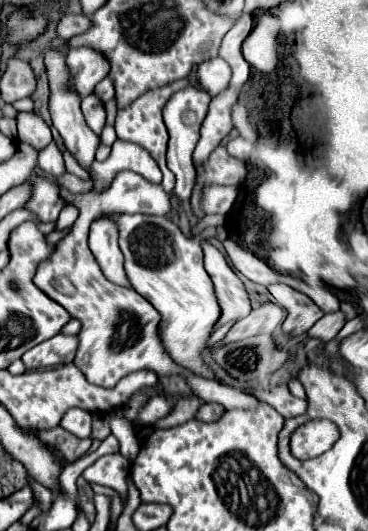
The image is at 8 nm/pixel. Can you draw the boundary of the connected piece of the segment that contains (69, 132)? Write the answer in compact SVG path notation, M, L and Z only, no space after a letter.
M48 50L44 62L46 62L46 68L48 68L48 78L50 78L50 116L52 116L52 124L60 132L60 136L64 138L64 144L66 144L68 152L78 160L78 164L84 170L90 170L94 160L96 160L96 150L98 150L100 138L84 124L84 116L80 112L78 96L72 94L70 90L66 90L68 68L64 64L64 56L56 50Z

